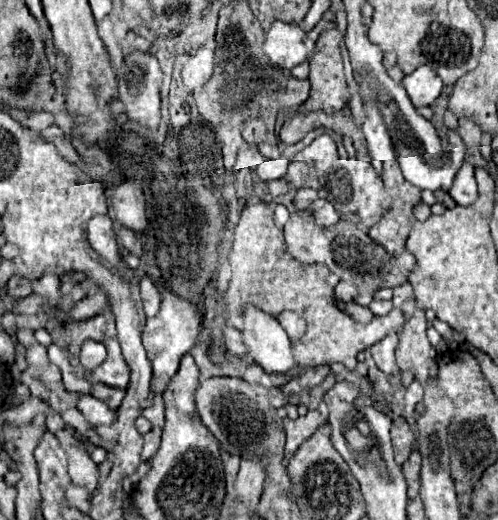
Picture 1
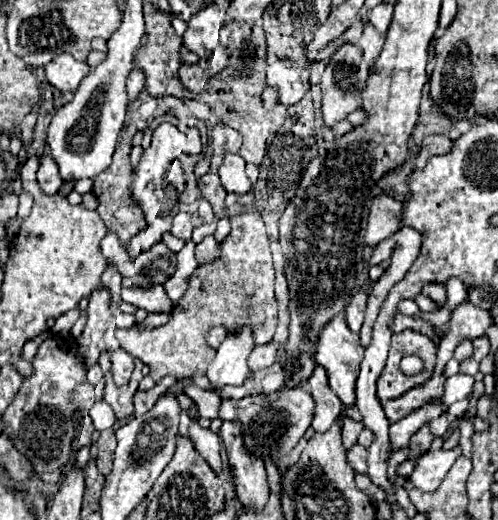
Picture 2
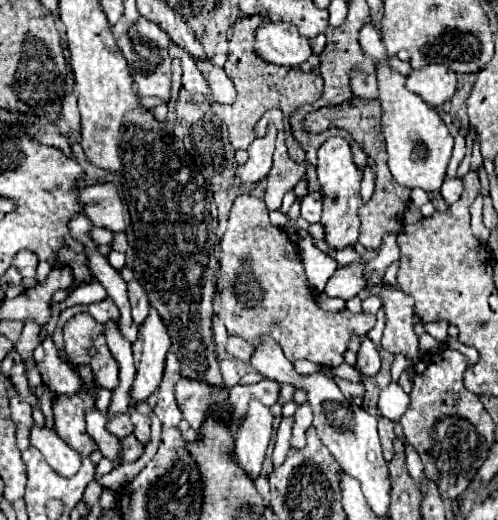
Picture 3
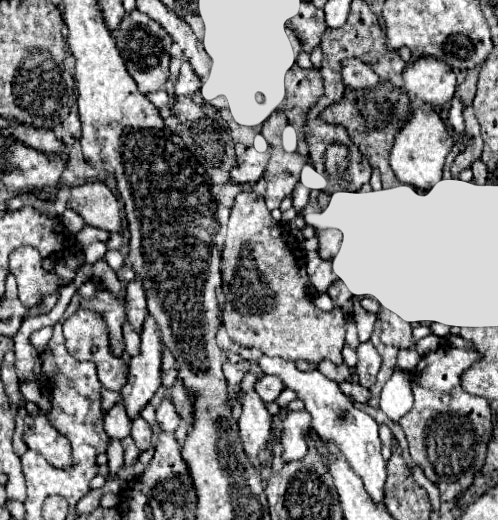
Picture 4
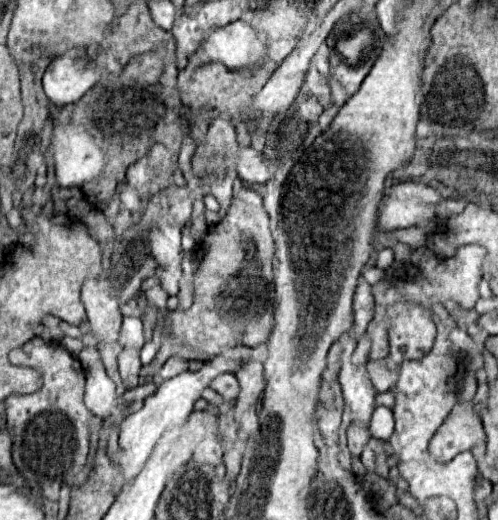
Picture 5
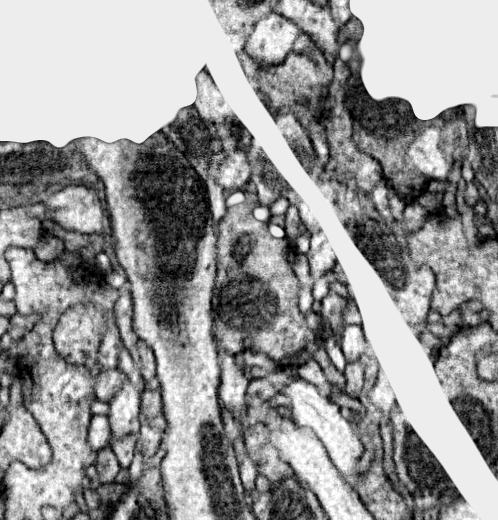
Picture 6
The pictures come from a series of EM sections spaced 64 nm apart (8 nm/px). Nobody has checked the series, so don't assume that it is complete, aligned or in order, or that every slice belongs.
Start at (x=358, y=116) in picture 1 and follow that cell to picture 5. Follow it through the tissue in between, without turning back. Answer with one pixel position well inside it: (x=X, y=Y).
(x=147, y=67)

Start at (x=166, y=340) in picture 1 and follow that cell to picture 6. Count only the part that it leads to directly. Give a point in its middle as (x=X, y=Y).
(x=124, y=419)

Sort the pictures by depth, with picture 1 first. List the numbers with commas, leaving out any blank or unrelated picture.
1, 2, 3, 4, 5, 6

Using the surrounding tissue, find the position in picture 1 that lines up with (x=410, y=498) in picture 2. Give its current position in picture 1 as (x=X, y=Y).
(x=95, y=485)

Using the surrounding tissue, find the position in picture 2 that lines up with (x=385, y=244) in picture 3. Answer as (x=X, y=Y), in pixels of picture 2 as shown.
(x=116, y=232)

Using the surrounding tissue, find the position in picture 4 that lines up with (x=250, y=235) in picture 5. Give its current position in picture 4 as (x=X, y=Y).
(x=247, y=235)

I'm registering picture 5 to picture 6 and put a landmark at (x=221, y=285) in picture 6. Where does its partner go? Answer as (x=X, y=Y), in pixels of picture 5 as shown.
(x=266, y=279)

